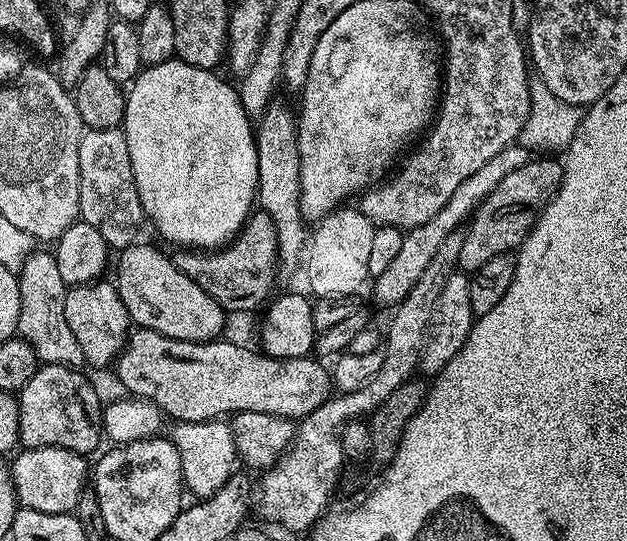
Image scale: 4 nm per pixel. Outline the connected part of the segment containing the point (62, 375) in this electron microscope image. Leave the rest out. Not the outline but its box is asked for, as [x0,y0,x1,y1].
[18,364,103,455]

